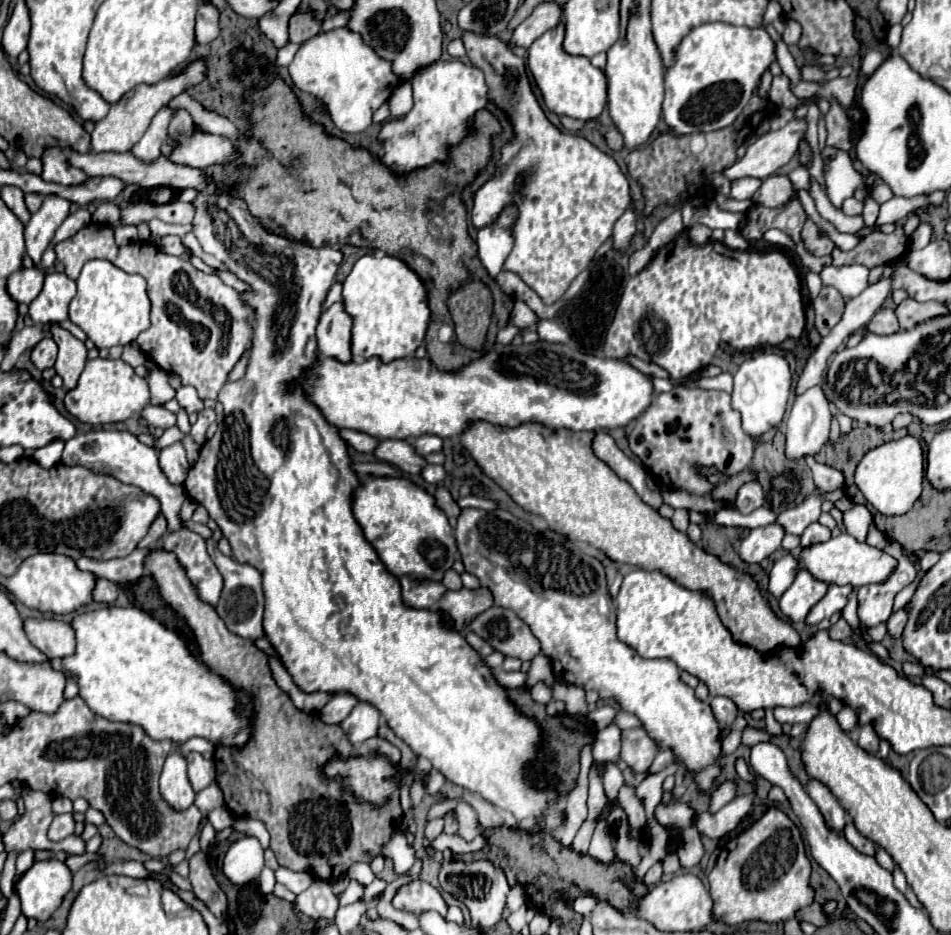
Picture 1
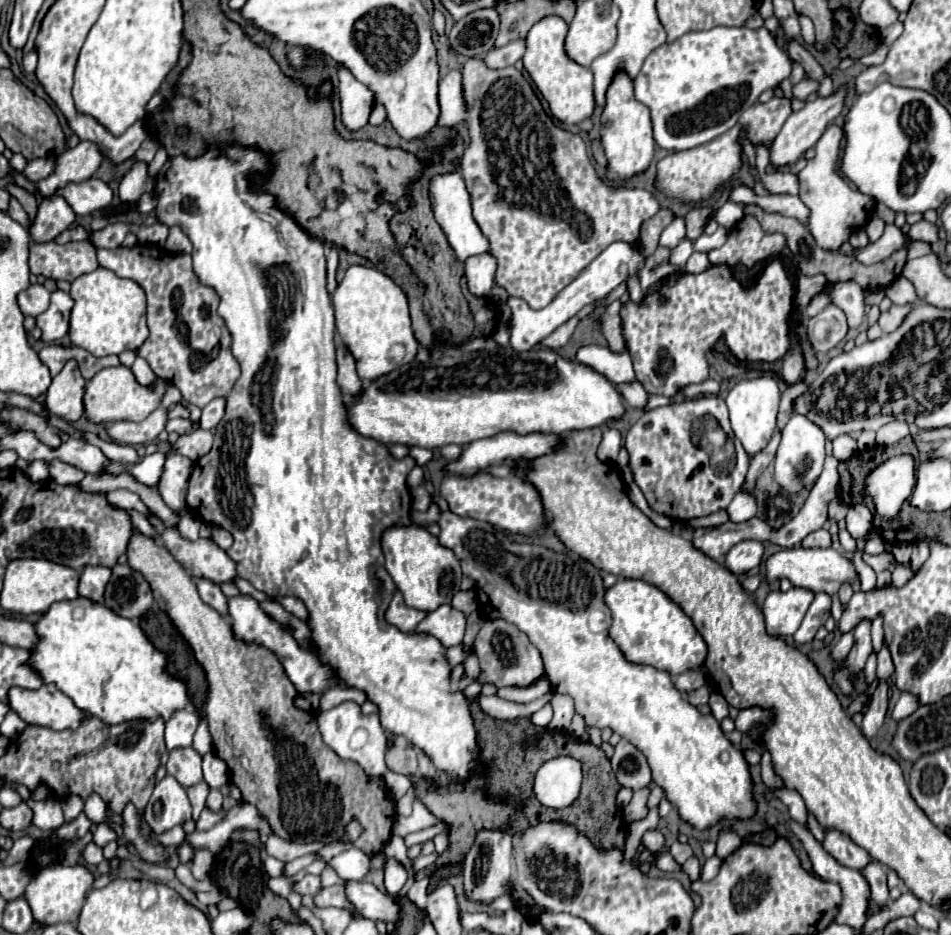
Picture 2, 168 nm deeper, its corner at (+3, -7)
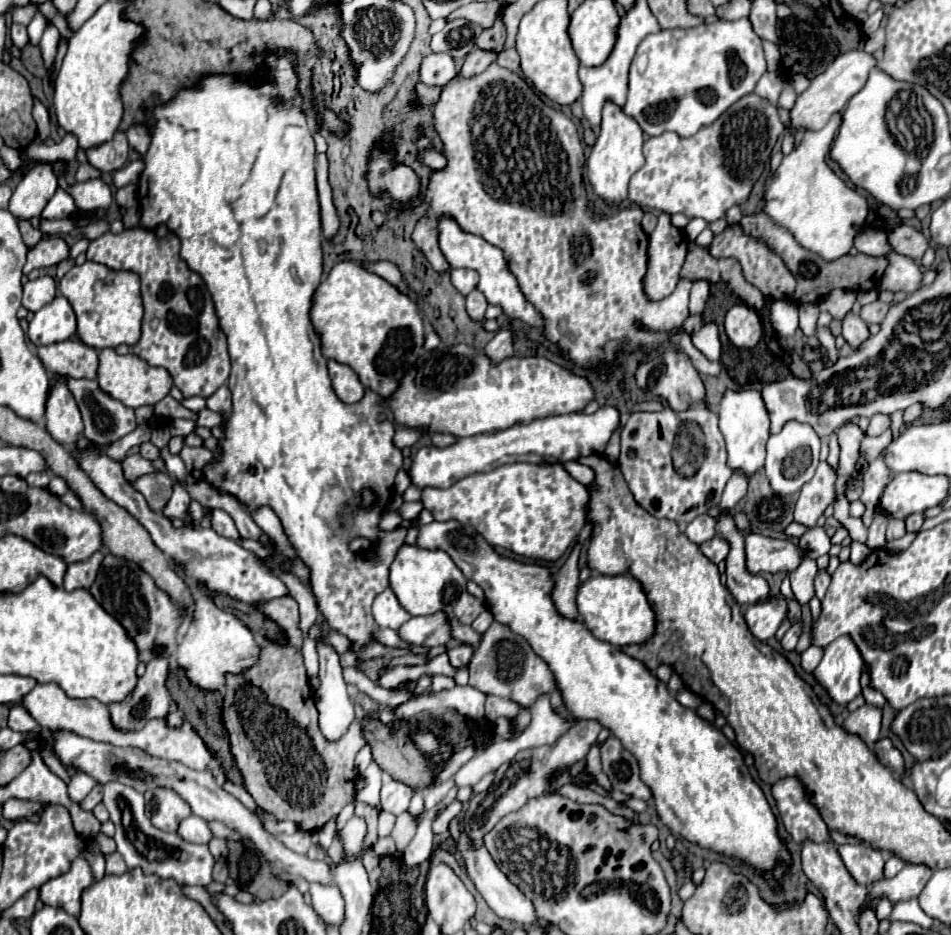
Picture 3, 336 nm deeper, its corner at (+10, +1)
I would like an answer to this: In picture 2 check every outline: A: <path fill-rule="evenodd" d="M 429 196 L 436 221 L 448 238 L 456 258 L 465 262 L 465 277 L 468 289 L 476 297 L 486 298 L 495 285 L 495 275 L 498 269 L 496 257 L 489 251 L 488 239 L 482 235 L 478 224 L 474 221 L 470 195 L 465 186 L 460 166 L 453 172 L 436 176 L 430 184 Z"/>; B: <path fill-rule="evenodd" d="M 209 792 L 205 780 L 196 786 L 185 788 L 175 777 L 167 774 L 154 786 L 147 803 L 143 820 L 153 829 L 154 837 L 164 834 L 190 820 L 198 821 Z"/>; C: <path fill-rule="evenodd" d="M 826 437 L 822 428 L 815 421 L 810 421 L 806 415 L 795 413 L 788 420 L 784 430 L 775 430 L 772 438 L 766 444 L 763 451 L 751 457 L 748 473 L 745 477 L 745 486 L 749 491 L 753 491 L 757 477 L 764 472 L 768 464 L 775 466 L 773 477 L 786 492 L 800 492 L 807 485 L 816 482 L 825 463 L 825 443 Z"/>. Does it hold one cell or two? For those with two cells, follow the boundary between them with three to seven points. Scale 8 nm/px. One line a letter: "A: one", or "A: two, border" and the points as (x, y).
A: two, border (488, 251), (485, 250), (469, 256), (464, 261)
B: two, border (187, 788), (186, 792), (192, 809), (191, 817)
C: two, border (781, 432), (777, 447), (772, 462)

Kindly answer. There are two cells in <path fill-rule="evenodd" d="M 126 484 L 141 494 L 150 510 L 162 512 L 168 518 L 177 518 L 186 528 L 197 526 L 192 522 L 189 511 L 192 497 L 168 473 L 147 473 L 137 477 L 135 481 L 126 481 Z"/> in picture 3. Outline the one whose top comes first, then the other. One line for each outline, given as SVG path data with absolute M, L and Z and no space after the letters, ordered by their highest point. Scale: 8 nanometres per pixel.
M166 472L147 473L137 477L135 481L126 481L128 486L141 494L150 510L162 512L173 493L176 480L172 480Z
M176 481L171 498L162 513L168 518L181 520L186 528L195 528L197 525L192 522L192 516L189 511L190 503L192 503L192 497L189 496L189 492Z

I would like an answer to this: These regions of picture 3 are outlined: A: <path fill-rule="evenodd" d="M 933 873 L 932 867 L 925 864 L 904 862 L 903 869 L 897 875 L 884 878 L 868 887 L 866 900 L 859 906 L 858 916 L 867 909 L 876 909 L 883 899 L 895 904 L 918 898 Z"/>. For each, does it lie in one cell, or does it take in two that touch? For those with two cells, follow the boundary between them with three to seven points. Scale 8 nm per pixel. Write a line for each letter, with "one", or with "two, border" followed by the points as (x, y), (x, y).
A: one

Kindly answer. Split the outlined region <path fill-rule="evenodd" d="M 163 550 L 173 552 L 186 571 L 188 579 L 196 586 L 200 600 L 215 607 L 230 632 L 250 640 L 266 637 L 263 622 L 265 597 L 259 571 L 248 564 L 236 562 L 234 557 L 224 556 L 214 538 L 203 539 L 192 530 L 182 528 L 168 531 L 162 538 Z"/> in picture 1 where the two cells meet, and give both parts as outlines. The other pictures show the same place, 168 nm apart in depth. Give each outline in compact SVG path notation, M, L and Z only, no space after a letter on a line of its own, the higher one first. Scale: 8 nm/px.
M192 530L168 531L162 538L163 550L173 552L196 586L200 600L215 607L223 591L224 581L207 550L206 540Z
M214 538L206 540L207 550L213 563L223 577L224 586L215 611L222 618L230 632L250 640L266 637L263 622L265 611L265 597L262 587L262 577L259 571L248 564L236 562L234 557L224 556L217 547Z

